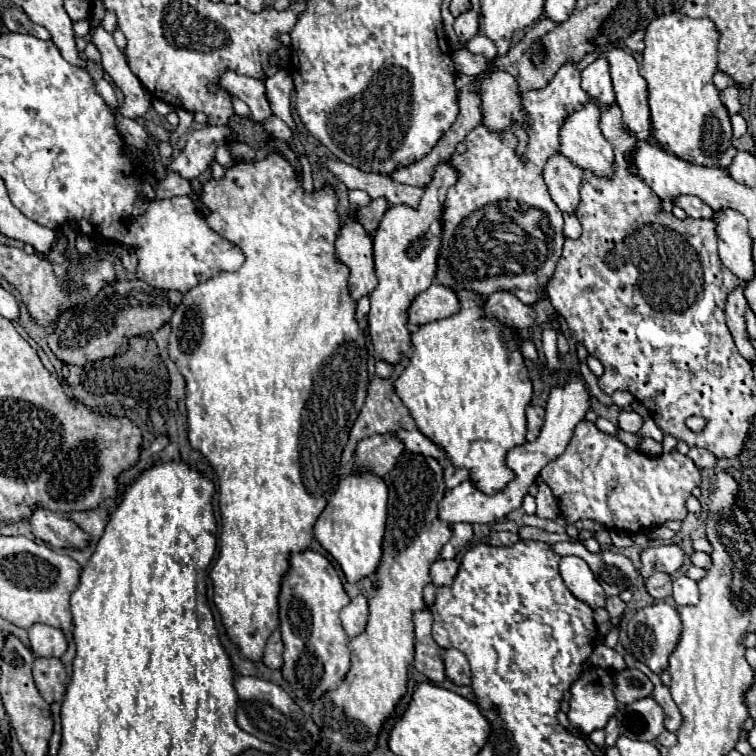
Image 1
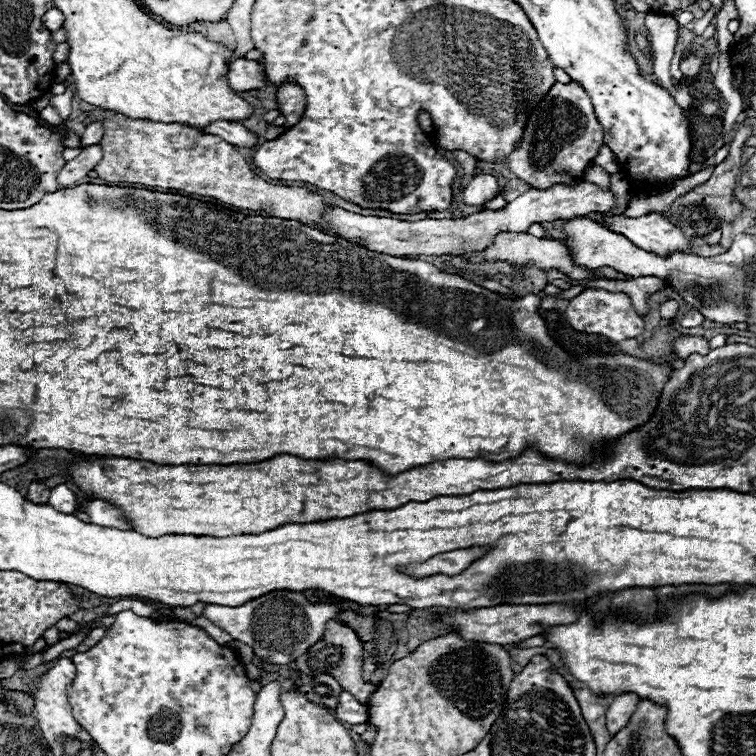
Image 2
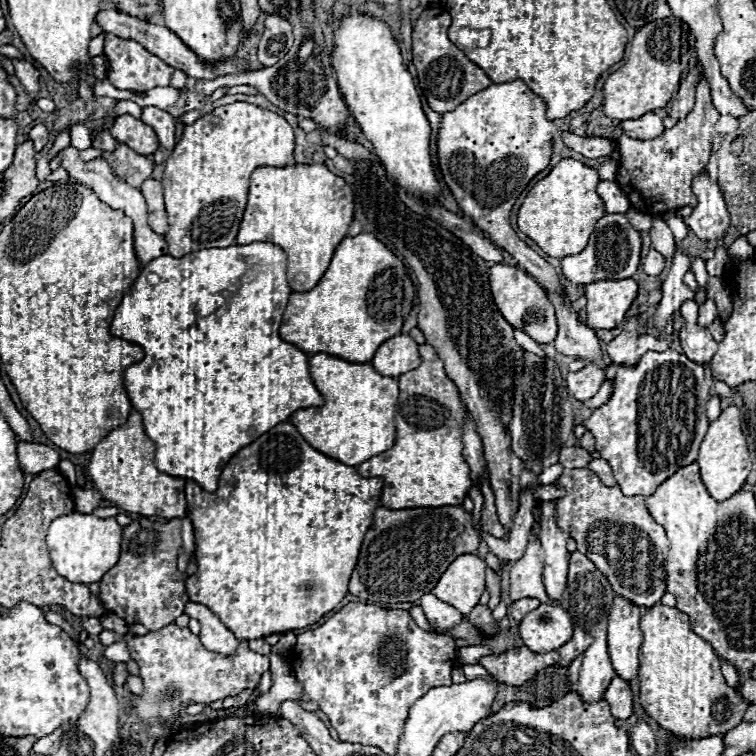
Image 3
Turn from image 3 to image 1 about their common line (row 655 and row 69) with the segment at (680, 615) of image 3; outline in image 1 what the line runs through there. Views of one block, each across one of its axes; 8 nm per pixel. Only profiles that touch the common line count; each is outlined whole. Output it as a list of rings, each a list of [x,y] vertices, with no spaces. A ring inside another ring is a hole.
[[[668,14],[656,18],[646,28],[646,48],[642,52],[640,74],[648,82],[648,104],[650,104],[650,120],[652,120],[652,138],[658,148],[672,152],[680,160],[700,166],[718,166],[720,154],[724,154],[732,142],[732,126],[726,108],[718,98],[718,90],[712,84],[712,76],[716,72],[716,46],[718,36],[716,28],[712,28],[710,20],[694,20],[684,14]]]

